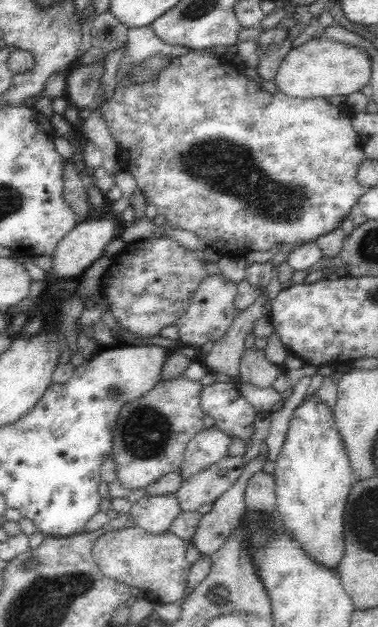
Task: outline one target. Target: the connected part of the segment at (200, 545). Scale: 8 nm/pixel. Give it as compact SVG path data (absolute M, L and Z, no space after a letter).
M260 456L250 459L246 464L246 468L244 469L240 479L238 479L230 489L222 493L222 495L213 502L213 508L210 512L202 515L200 525L198 526L198 529L196 529L196 533L194 533L192 539L196 551L198 551L201 556L214 555L214 553L216 553L216 551L226 543L226 539L228 539L230 533L234 530L234 527L239 523L239 517L246 510L244 492L246 491L248 479L254 476L258 471L263 470L265 463L266 460L260 458Z

